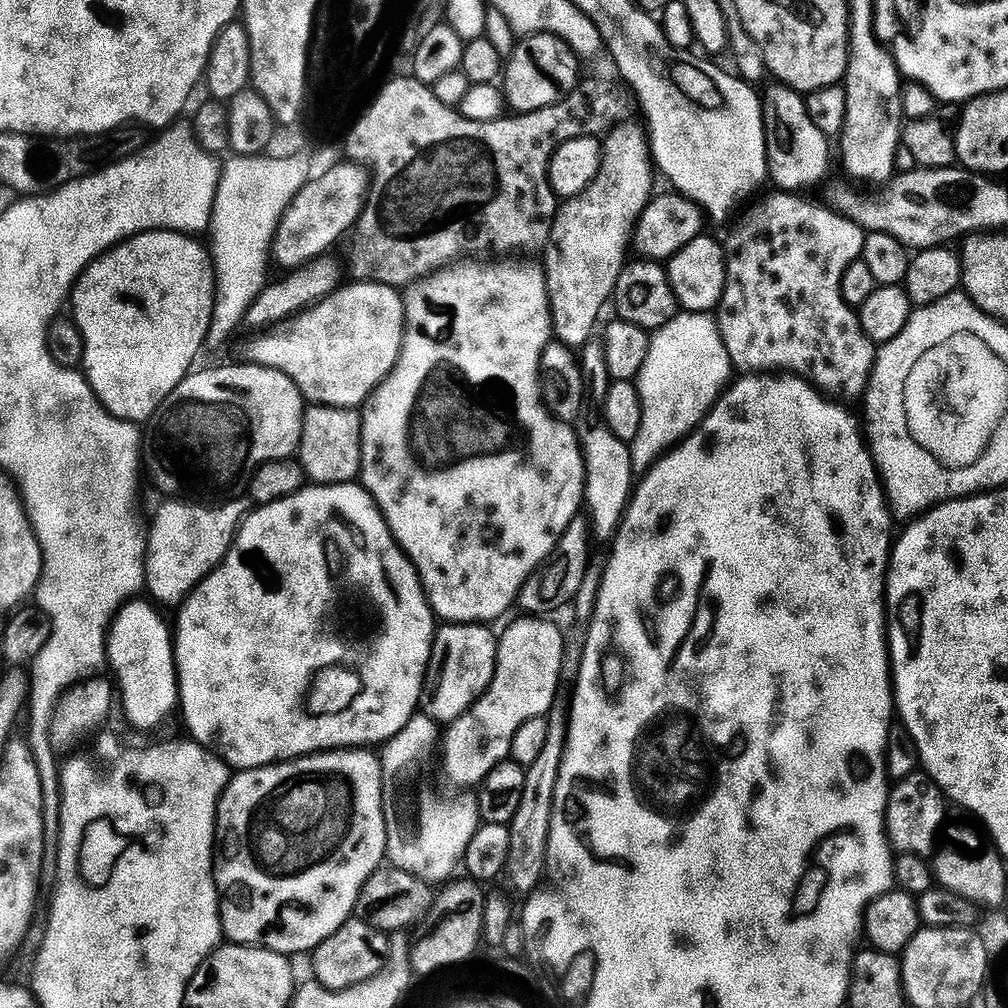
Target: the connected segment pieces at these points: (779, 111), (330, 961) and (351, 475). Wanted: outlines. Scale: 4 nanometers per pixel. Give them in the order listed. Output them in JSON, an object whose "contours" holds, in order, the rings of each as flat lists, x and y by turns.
{"contours":[[[776,86,772,92,772,101,767,101,767,111,770,113,770,141,769,141,769,157,770,157,770,180,779,191,790,192,793,194,807,193,807,188,816,188,828,176,828,171,832,168,832,152,834,156,834,148,830,145,829,137,822,134,822,130,818,130,818,126,814,126,814,122,808,113,808,106,805,97,799,92,793,92,791,88]],[[353,918,346,921,334,935,326,938,326,942,319,944,315,952,311,953,315,983,329,988,331,992,345,992,367,985,364,984,367,980,375,981,381,975,379,972,387,966,388,955,392,952,388,940,389,937,385,933,379,932,365,920]],[[312,406,307,409,298,459,305,477,313,485,350,484,361,475,363,425,361,413,350,408]]]}

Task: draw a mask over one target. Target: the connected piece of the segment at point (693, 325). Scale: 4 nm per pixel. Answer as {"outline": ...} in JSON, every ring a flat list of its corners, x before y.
{"outline":[[681,311,666,326,655,329,651,338,646,366,642,366,638,377,642,430,630,442,632,470,636,474,647,473,661,456,695,432,734,376,715,315]]}

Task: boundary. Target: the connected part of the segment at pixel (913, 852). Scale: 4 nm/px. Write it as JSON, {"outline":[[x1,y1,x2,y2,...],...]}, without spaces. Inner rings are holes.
{"outline":[[917,770,910,778,899,781,889,791,888,806,884,809,888,843,897,853,905,856,931,857,936,835,944,824,944,804,946,805,944,793,923,771]]}

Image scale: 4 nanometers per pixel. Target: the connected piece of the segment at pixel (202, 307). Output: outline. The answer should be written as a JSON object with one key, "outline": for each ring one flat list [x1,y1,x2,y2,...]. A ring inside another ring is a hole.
{"outline":[[143,232,137,236,132,236,124,243,109,248,103,256,99,256,92,261,92,265,80,275,76,282,76,287,72,289,70,297,71,315,74,317,78,330,84,339,84,362,82,371,88,377,88,384,96,391,97,398,103,402,104,408,110,414,114,414,120,420,130,420,141,422,148,420,152,415,159,413,165,407,174,389,186,379,193,371,192,363,196,360,196,355,201,355,204,339,208,333,208,327,212,321,212,311,216,305,216,270,212,266,212,257,209,249,199,244,199,239,183,232]]}

